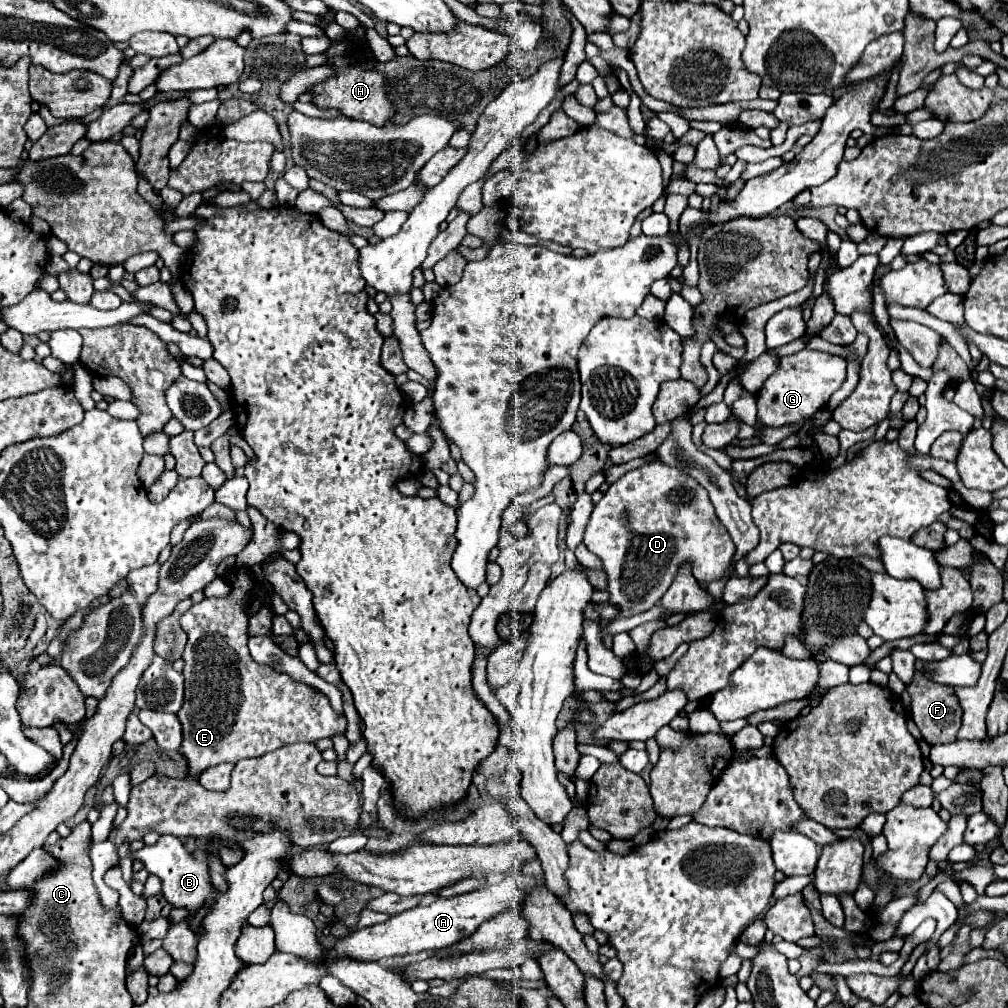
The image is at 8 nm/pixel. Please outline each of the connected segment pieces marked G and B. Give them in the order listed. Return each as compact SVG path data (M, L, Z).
M802 350L792 356L780 358L778 370L764 382L756 394L758 422L764 426L792 426L808 420L814 412L822 410L834 390L842 386L846 378L846 360L820 350Z
M160 836L154 846L144 846L142 850L132 852L132 860L142 860L146 870L162 880L162 896L172 908L186 908L188 912L194 912L206 904L214 890L206 860L192 856L176 836Z

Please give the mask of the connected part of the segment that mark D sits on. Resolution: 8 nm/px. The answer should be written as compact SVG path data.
M660 462L644 464L636 470L626 472L620 480L610 484L604 498L594 506L594 512L586 524L586 532L582 538L584 546L596 554L602 562L602 570L608 576L606 592L610 594L608 604L620 610L620 616L634 616L650 610L660 602L664 592L670 588L678 568L688 564L692 568L692 576L698 584L712 584L724 576L734 576L734 552L736 546L720 524L706 490L686 476L686 472L678 468L670 468Z

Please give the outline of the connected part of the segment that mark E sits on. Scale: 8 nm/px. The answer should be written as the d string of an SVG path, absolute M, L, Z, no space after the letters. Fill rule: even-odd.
M246 568L232 570L226 580L232 586L230 596L226 598L204 598L200 604L194 604L182 618L180 626L188 634L188 644L182 660L186 662L184 674L184 706L180 708L182 724L182 746L180 754L186 758L188 776L204 772L210 766L232 762L236 764L242 758L258 758L276 748L294 744L294 742L316 742L320 738L334 738L336 734L346 734L346 716L332 710L324 694L314 692L314 688L292 680L288 674L274 670L268 664L258 664L252 660L248 650L248 616L242 612L244 604L252 598L254 580Z

